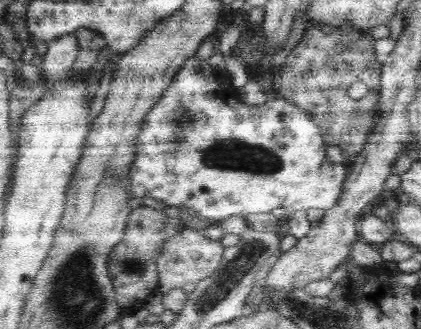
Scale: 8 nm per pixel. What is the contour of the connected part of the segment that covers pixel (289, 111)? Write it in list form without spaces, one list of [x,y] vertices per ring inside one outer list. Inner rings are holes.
[[[192,55],[184,61],[184,65],[176,73],[170,87],[164,91],[160,101],[156,101],[156,105],[148,112],[148,117],[144,117],[142,123],[144,123],[144,129],[140,129],[142,133],[138,133],[136,158],[129,172],[128,184],[131,199],[150,196],[158,202],[164,202],[167,206],[179,208],[180,211],[187,211],[198,217],[216,222],[232,215],[244,217],[246,214],[252,213],[269,213],[276,208],[284,208],[289,214],[294,213],[294,211],[306,211],[315,208],[326,211],[333,209],[343,197],[344,183],[350,173],[350,166],[345,162],[339,164],[328,161],[326,144],[324,144],[319,125],[316,125],[308,112],[274,94],[271,94],[266,103],[260,105],[248,105],[240,101],[238,95],[235,96],[231,92],[226,92],[226,89],[222,89],[222,85],[216,80],[214,68],[208,64],[208,59],[200,60],[196,55]]]

